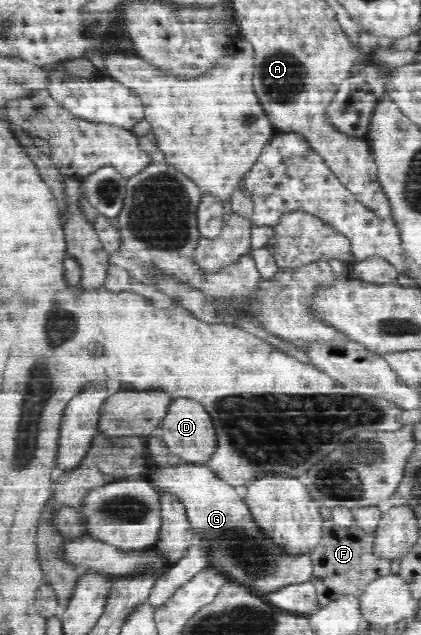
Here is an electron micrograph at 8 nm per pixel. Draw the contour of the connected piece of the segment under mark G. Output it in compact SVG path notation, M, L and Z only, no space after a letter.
M179 463L174 467L157 467L153 464L153 470L148 473L148 479L159 490L166 490L176 494L181 503L185 504L188 524L195 531L193 537L198 538L199 545L204 546L203 554L207 557L207 570L226 578L229 583L243 586L253 592L275 592L285 586L295 583L303 583L312 579L314 572L310 553L301 550L299 554L287 550L281 543L275 543L275 539L267 535L255 516L249 510L249 506L243 502L243 498L237 494L235 486L229 486L219 475L209 468L209 465L189 465Z

